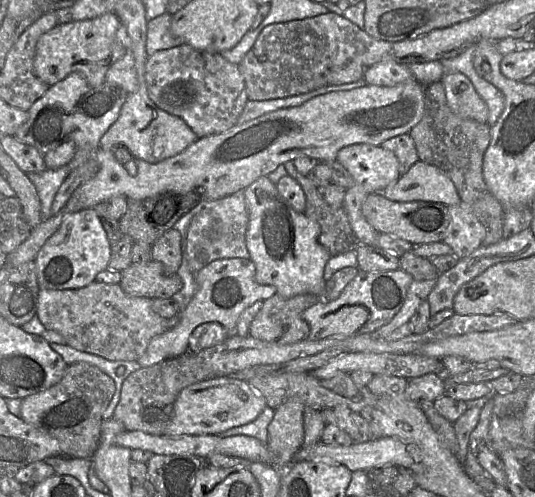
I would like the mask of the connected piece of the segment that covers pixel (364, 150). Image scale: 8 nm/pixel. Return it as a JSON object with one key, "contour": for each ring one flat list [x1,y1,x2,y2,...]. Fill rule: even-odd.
{"contour":[[353,144,345,146,337,153,337,161,347,169,355,181,355,185,346,189,344,209,358,243,375,244,378,233,362,214,362,204,369,194,377,193,397,181,400,176,399,161,395,154,380,145]]}

